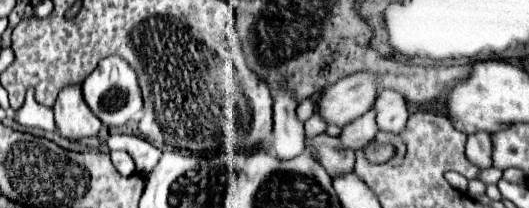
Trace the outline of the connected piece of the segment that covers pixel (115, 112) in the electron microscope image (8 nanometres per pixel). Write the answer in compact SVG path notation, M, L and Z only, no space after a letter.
M108 56L98 64L98 68L82 82L82 96L88 108L106 126L124 126L138 110L142 110L142 96L140 96L140 88L136 82L136 74L118 56Z

